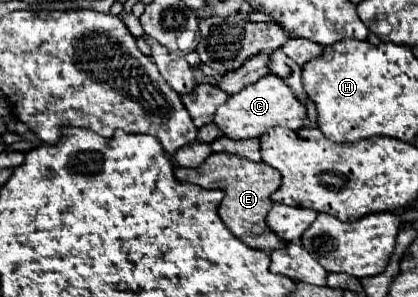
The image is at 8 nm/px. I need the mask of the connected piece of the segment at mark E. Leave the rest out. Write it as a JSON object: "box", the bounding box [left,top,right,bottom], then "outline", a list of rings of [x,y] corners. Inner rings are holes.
{"box":[176,154,286,252],"outline":[[[210,154],[198,168],[176,168],[176,178],[180,182],[192,182],[202,188],[216,188],[222,186],[226,196],[220,204],[220,218],[226,224],[226,228],[244,244],[252,248],[262,248],[266,252],[272,252],[276,248],[286,246],[286,242],[266,226],[266,214],[272,208],[272,192],[280,186],[280,172],[266,162],[250,162],[246,158],[234,156],[234,154]]]}

